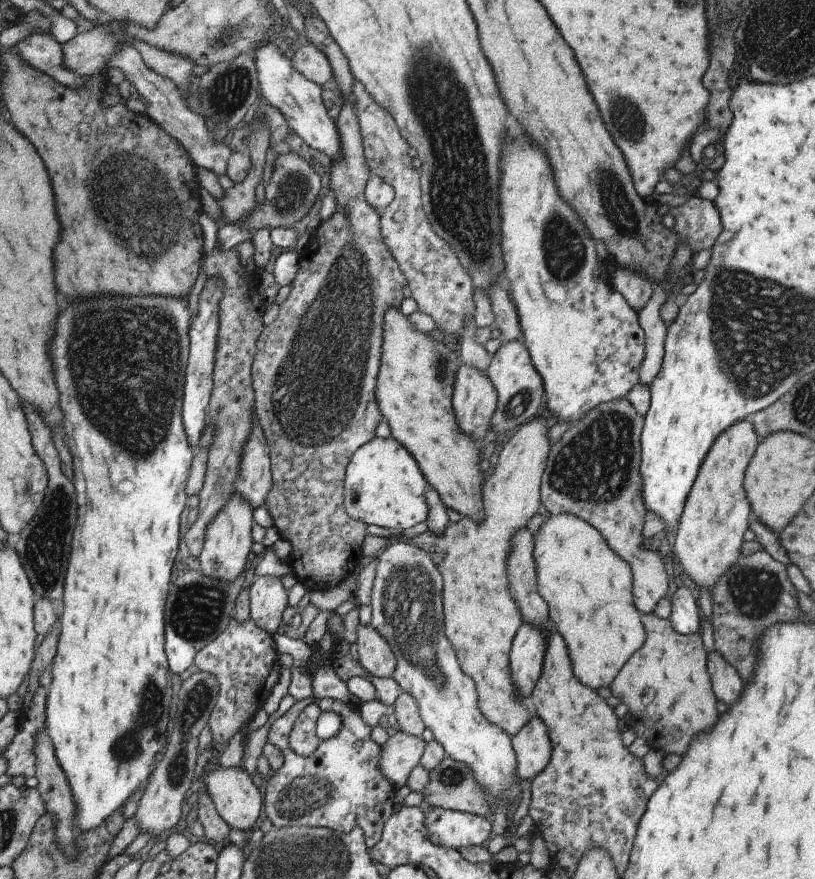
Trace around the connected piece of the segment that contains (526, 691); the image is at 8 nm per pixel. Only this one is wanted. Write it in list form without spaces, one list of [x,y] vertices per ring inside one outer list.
[[[521,626],[517,630],[509,650],[509,672],[519,699],[529,698],[539,678],[543,648],[543,638],[537,628],[533,628],[533,636],[531,626]]]

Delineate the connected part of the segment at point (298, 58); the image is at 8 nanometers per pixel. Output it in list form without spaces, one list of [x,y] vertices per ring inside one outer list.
[[[309,42],[295,43],[296,52],[291,58],[292,64],[308,81],[321,85],[332,76],[327,57]]]

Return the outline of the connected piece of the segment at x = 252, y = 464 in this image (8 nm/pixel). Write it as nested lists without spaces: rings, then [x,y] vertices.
[[[253,417],[251,421],[246,444],[242,446],[241,468],[239,468],[239,477],[236,482],[237,493],[242,494],[246,498],[252,511],[256,507],[264,504],[266,492],[270,489],[272,483],[270,475],[270,454],[268,452],[266,438],[262,433],[262,428],[255,417]]]

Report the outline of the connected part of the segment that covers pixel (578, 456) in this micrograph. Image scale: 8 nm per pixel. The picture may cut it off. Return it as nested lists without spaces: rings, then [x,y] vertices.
[[[625,398],[607,401],[586,412],[581,419],[569,424],[559,440],[550,446],[543,474],[540,478],[540,503],[551,515],[567,513],[581,518],[593,526],[629,566],[632,576],[632,599],[634,607],[641,613],[651,613],[655,603],[667,590],[667,575],[659,553],[646,549],[639,543],[645,508],[640,497],[640,434],[644,417]]]

